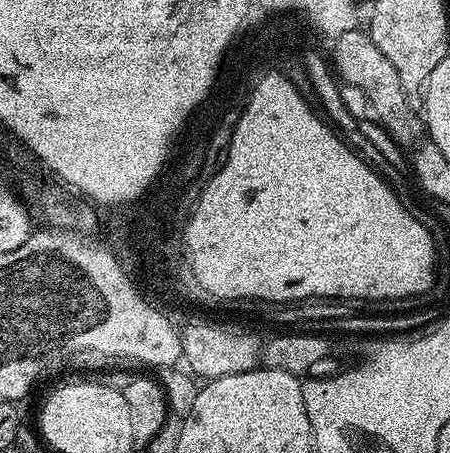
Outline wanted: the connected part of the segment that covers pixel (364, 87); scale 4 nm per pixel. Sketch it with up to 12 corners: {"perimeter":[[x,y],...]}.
{"perimeter":[[365,29],[333,39],[332,66],[370,101],[396,145],[417,147],[423,119]]}

